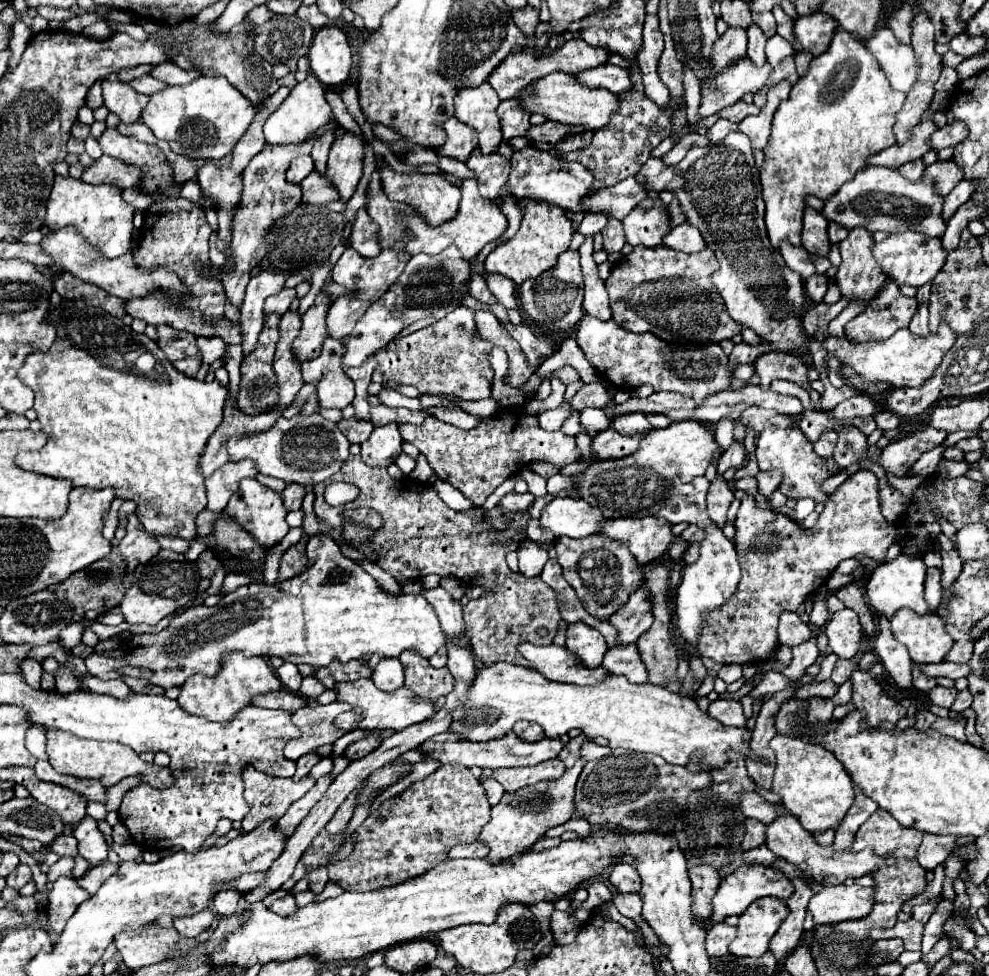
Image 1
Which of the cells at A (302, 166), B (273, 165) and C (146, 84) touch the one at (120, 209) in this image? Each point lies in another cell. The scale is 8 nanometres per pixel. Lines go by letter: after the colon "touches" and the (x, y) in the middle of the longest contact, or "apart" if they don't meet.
A: apart
B: apart
C: apart

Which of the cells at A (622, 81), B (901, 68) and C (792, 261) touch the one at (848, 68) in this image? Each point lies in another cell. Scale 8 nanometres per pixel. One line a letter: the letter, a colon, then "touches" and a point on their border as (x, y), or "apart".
A: apart
B: touches (882, 70)
C: touches (790, 243)

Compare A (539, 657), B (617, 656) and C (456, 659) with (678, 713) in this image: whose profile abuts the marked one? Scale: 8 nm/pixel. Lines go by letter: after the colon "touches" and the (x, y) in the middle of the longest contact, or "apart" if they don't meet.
A: touches (564, 682)
B: touches (626, 678)
C: touches (473, 673)

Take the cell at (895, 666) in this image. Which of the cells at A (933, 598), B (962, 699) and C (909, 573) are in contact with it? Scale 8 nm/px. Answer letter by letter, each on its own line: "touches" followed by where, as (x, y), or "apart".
A: apart
B: apart
C: touches (883, 614)

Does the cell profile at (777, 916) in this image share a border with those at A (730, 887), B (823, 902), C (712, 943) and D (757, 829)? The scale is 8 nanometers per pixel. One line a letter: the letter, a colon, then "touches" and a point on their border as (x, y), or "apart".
A: touches (759, 899)
B: apart
C: touches (732, 940)
D: apart

